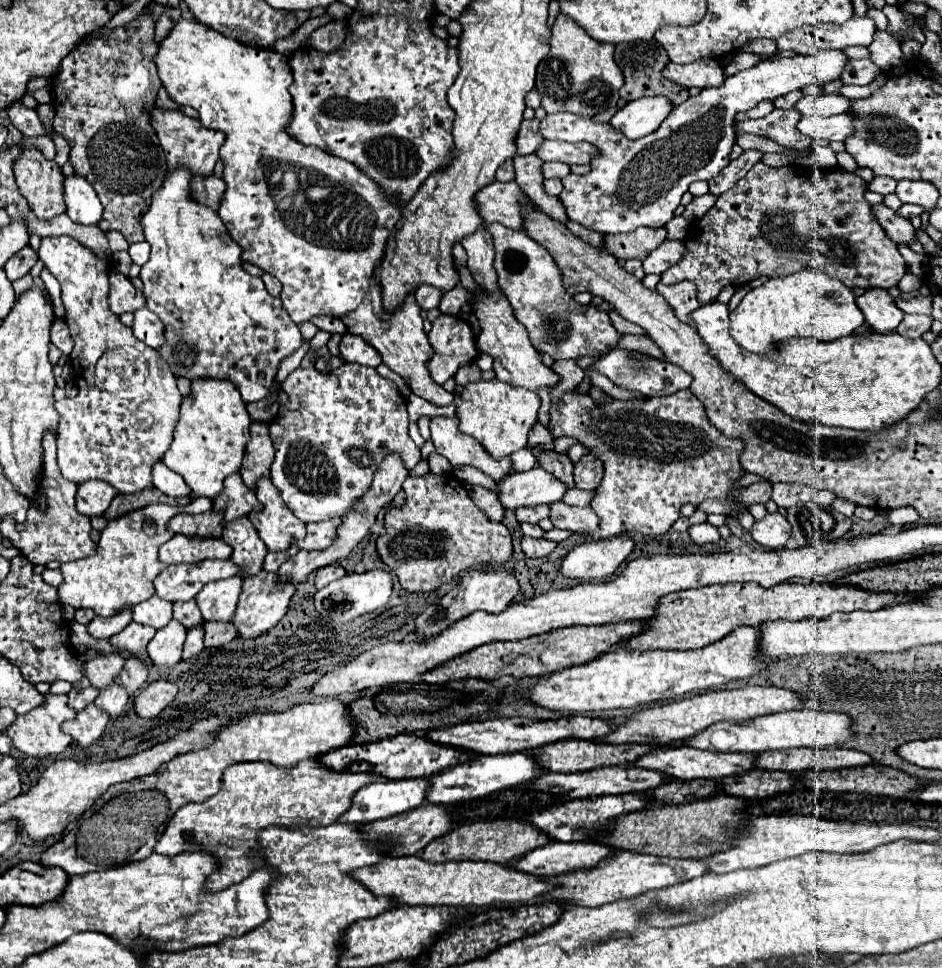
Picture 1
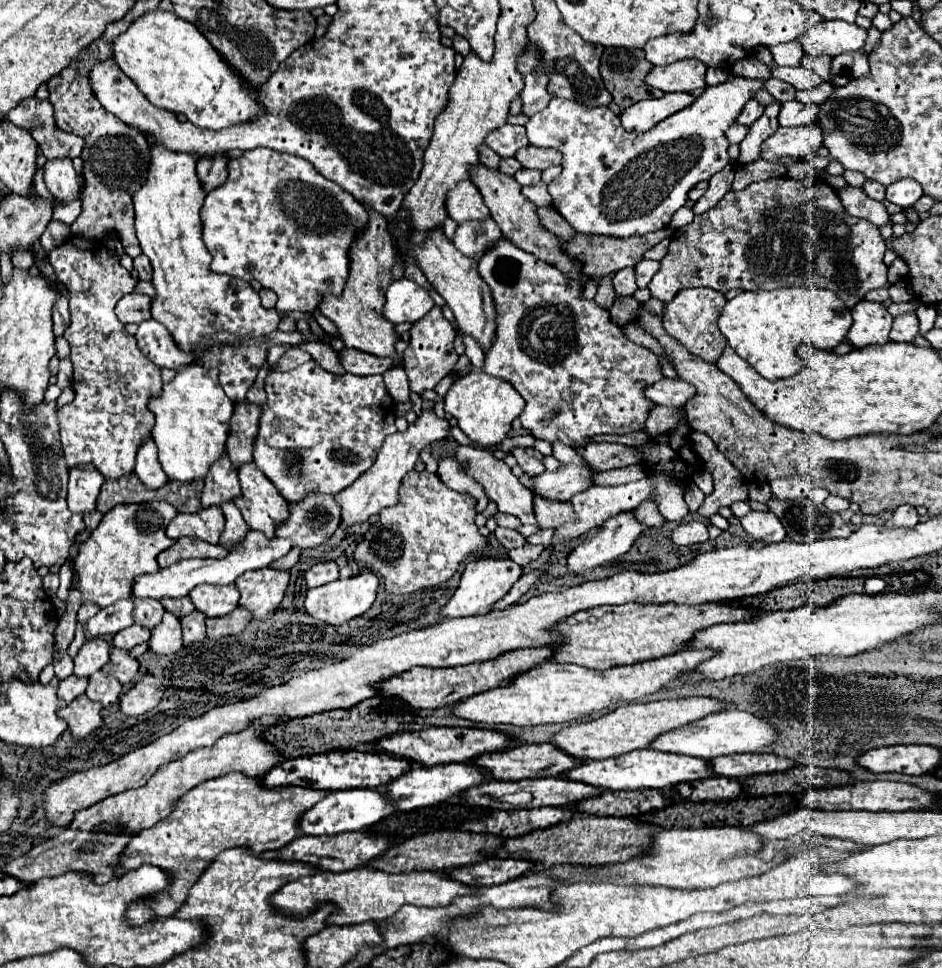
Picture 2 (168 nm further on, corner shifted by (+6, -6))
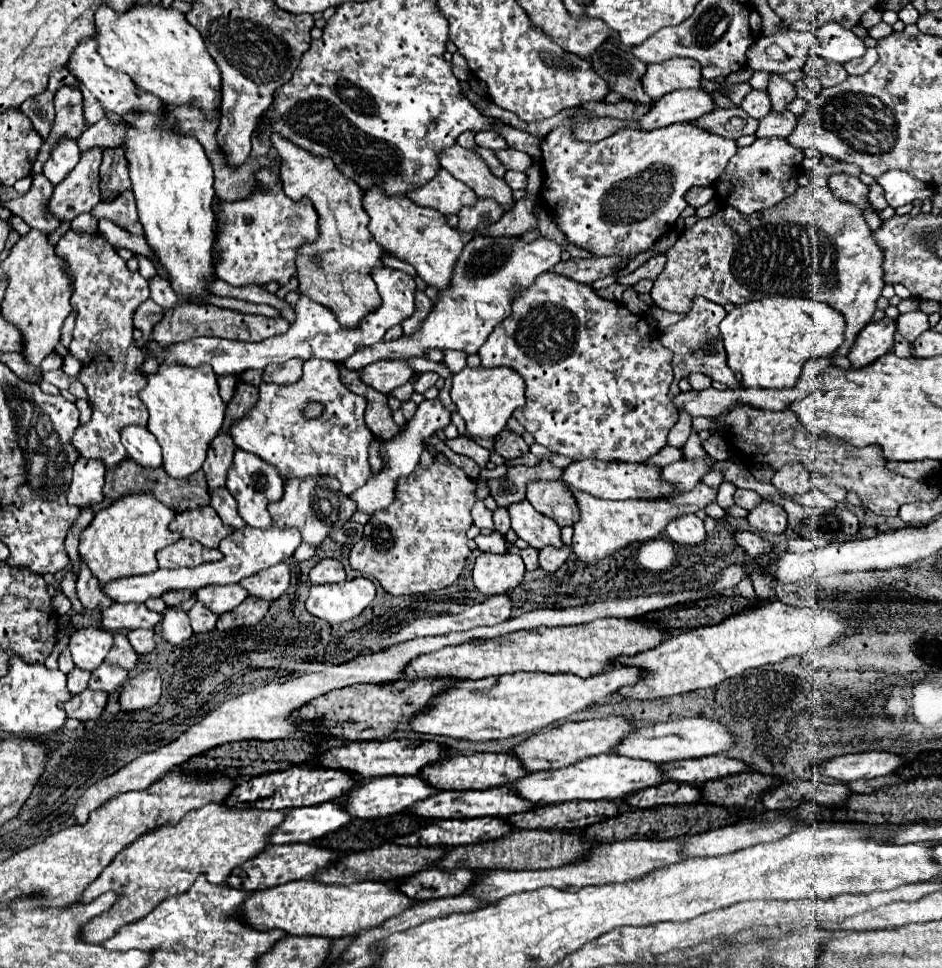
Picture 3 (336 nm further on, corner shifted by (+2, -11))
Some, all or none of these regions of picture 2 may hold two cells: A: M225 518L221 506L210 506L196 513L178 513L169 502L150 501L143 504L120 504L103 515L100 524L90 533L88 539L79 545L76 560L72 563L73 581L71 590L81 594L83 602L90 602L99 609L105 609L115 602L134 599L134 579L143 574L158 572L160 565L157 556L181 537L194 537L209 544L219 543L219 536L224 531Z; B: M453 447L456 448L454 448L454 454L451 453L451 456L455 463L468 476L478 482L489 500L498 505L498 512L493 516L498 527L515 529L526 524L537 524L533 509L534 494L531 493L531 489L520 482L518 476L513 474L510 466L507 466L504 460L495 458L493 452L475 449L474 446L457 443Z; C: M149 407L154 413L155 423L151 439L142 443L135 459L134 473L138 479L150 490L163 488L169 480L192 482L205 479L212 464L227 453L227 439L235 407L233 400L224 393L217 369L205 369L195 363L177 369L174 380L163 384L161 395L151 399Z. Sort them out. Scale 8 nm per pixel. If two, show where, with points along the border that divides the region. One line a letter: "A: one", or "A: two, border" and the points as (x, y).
A: two, border (178, 513), (165, 528), (165, 534), (173, 541)
B: two, border (498, 511), (511, 513), (523, 524)
C: two, border (152, 438), (156, 446), (157, 459), (161, 469), (169, 479)

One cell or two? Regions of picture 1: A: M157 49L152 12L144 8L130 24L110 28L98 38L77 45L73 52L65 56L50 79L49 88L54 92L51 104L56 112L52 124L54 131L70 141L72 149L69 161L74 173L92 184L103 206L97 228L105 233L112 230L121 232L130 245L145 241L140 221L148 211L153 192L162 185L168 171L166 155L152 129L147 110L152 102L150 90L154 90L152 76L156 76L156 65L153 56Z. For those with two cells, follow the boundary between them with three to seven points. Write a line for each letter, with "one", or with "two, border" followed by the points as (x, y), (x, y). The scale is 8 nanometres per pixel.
A: one

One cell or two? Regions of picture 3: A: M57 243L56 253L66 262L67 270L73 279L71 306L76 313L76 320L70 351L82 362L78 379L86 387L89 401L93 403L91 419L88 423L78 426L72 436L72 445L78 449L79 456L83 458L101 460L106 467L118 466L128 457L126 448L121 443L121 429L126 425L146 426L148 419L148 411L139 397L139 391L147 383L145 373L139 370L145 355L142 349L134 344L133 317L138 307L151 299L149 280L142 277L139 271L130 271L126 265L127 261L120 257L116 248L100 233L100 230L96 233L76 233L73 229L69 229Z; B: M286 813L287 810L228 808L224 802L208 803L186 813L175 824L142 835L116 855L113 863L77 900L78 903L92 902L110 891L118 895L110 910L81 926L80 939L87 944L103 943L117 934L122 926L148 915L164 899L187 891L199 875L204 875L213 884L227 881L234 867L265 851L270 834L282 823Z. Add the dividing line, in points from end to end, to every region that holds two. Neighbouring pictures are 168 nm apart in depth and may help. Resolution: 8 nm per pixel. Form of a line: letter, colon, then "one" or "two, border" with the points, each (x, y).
A: one
B: one

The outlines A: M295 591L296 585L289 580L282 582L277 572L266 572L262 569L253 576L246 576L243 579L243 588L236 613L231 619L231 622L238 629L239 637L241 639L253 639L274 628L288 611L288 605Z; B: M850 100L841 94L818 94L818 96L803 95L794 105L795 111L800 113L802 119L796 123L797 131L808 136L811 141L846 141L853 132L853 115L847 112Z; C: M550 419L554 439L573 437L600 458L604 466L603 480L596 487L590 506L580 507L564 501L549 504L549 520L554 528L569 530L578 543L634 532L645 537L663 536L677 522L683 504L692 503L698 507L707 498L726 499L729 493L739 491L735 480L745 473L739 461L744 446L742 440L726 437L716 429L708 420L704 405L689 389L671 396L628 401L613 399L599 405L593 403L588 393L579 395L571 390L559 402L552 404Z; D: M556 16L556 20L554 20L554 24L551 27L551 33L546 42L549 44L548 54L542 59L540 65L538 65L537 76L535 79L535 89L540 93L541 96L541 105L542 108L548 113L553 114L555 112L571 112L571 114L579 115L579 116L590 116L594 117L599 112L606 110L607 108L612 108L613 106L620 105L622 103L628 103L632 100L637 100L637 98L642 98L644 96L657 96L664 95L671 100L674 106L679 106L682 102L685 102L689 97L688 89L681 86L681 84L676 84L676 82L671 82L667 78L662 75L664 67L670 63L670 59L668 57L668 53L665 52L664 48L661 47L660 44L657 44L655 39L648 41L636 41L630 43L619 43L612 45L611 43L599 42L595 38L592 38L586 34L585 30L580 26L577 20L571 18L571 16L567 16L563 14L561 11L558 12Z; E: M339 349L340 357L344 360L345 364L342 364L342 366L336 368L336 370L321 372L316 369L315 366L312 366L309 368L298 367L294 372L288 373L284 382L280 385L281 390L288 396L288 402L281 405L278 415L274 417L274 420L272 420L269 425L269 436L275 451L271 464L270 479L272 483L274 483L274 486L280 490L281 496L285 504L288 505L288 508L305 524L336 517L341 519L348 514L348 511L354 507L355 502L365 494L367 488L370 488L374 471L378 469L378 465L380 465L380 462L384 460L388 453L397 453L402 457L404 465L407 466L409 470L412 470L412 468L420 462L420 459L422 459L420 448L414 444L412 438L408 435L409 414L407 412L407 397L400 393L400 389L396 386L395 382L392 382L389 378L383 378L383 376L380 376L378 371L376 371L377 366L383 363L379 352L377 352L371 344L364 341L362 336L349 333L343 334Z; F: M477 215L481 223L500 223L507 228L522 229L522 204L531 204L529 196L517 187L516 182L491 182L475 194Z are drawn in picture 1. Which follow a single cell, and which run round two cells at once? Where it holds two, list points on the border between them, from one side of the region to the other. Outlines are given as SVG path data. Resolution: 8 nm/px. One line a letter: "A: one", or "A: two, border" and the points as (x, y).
A: one
B: two, border (846, 112), (826, 116), (803, 117)
C: two, border (590, 506), (599, 520), (597, 528), (591, 531), (573, 533)
D: two, border (615, 45), (613, 60), (623, 76), (623, 83), (618, 91), (621, 101)
E: two, border (345, 363), (355, 362), (375, 368)
F: one

